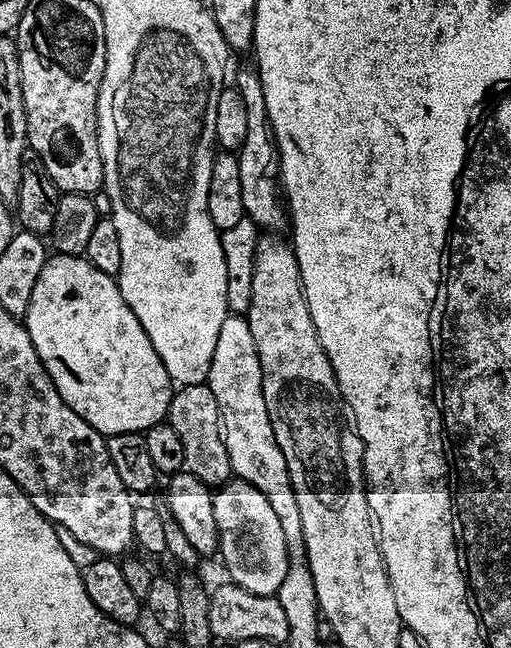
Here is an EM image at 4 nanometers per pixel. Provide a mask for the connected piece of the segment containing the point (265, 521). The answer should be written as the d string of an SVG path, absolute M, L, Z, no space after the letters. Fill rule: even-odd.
M221 487L212 497L214 518L218 522L220 531L219 559L224 559L224 564L228 567L229 574L232 575L229 576L231 583L242 586L242 590L250 590L250 594L275 596L276 591L282 586L282 578L286 578L288 569L288 547L286 538L282 534L282 522L278 522L278 517L270 507L270 502L266 502L266 498L262 498L262 494L257 488L232 487Z

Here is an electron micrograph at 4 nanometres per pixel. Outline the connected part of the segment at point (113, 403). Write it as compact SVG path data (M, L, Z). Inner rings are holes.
M49 255L42 274L38 274L38 282L34 282L34 294L22 323L62 402L95 432L105 438L127 432L145 433L155 424L167 421L174 395L172 379L166 374L166 366L162 366L162 358L158 358L158 350L154 350L154 342L146 338L142 322L138 322L134 310L126 306L117 277L102 274L102 270L84 256Z

